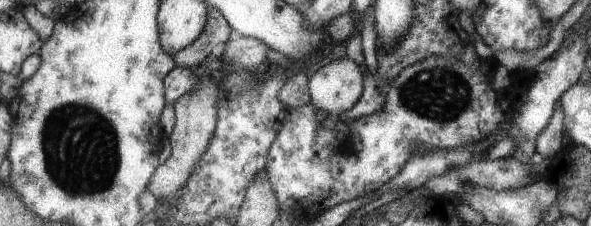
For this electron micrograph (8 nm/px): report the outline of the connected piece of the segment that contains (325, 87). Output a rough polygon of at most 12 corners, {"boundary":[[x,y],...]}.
{"boundary":[[339,53],[311,76],[317,109],[340,115],[364,97],[359,64]]}

